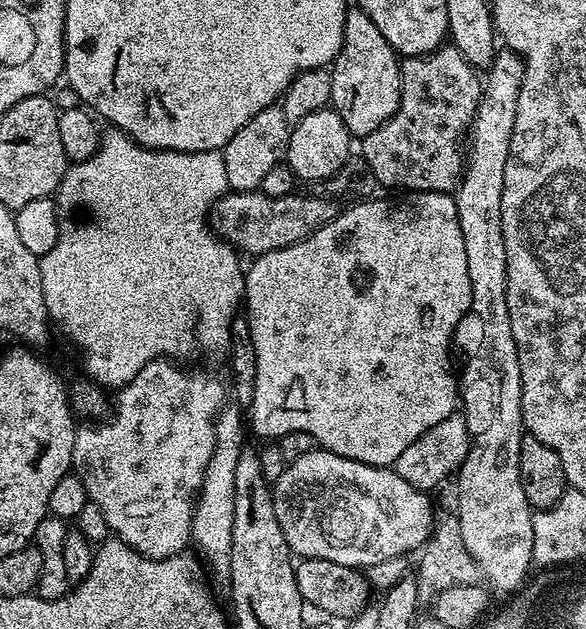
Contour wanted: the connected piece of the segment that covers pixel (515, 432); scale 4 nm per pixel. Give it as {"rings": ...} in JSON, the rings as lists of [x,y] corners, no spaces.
{"rings":[[[503,49],[496,54],[495,59],[491,63],[491,66],[486,68],[485,71],[485,78],[482,80],[481,83],[481,90],[479,92],[479,104],[477,105],[477,109],[475,110],[475,120],[471,123],[471,126],[469,128],[469,143],[471,139],[471,151],[469,147],[469,154],[466,156],[465,159],[465,170],[460,178],[459,186],[457,190],[454,192],[455,196],[455,204],[457,205],[457,221],[461,221],[461,237],[465,240],[465,262],[467,265],[467,268],[469,269],[469,289],[471,290],[471,310],[469,312],[469,318],[459,324],[459,330],[455,332],[454,342],[456,344],[459,343],[463,347],[467,347],[467,364],[463,367],[463,375],[462,371],[461,374],[458,376],[457,379],[457,386],[459,389],[459,403],[461,404],[461,411],[462,411],[462,417],[465,422],[467,422],[467,431],[471,435],[471,441],[472,445],[469,449],[469,453],[465,457],[465,461],[463,464],[459,466],[458,472],[457,472],[457,480],[459,479],[459,515],[457,514],[457,526],[459,529],[459,536],[461,537],[461,541],[465,545],[465,549],[469,552],[469,554],[473,557],[473,561],[476,565],[479,567],[479,573],[480,576],[485,580],[492,588],[493,586],[496,587],[499,591],[508,591],[508,593],[514,593],[519,590],[519,588],[523,587],[525,583],[527,583],[529,579],[529,574],[527,574],[527,570],[533,567],[532,562],[532,555],[533,555],[533,527],[531,525],[531,519],[533,514],[533,508],[530,507],[529,504],[527,504],[527,498],[525,497],[525,489],[521,489],[521,477],[519,476],[519,450],[521,449],[521,441],[523,440],[524,434],[525,434],[525,428],[523,425],[523,406],[521,405],[521,393],[523,392],[523,382],[521,381],[521,367],[519,365],[519,362],[517,361],[517,353],[515,349],[515,342],[513,341],[513,335],[512,335],[512,329],[509,325],[509,313],[507,309],[507,302],[505,301],[505,293],[507,292],[507,262],[505,261],[505,237],[503,236],[503,230],[501,229],[501,205],[503,204],[503,185],[505,183],[505,161],[508,157],[508,151],[509,151],[509,141],[511,140],[511,137],[513,135],[513,121],[517,121],[517,97],[521,93],[521,81],[523,80],[523,56],[516,55],[514,51],[510,49]]]}

